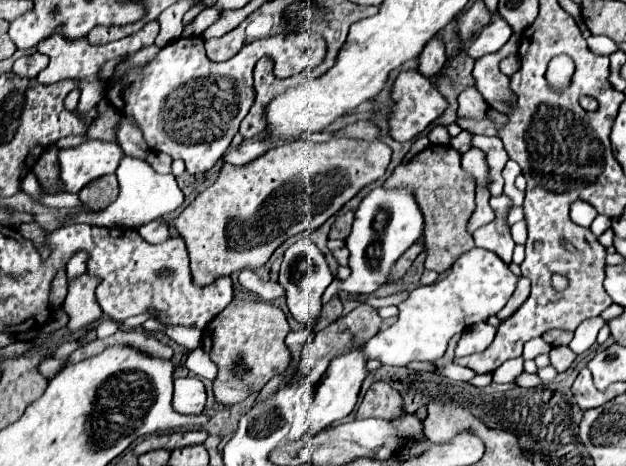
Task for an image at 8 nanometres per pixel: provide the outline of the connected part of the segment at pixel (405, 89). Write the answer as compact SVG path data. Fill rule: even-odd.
M416 70L400 72L396 82L392 84L390 96L394 104L392 104L392 112L388 114L388 134L398 142L414 140L426 126L430 126L448 108L446 98L436 90L436 86L430 80L422 78L422 74L418 74Z

